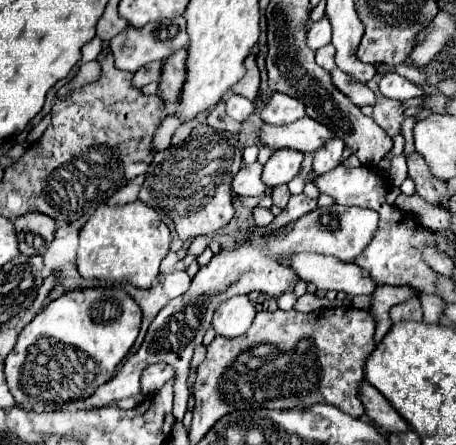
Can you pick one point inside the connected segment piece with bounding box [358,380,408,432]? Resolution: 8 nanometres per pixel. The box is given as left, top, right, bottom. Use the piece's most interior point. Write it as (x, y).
(377, 407)

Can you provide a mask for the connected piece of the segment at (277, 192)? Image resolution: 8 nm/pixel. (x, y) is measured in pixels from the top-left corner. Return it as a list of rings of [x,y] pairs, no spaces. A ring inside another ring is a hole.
[[[283,184],[278,186],[278,188],[274,188],[272,190],[272,200],[274,200],[274,204],[278,206],[278,208],[286,208],[286,204],[288,204],[288,200],[290,200],[290,191],[287,184]]]

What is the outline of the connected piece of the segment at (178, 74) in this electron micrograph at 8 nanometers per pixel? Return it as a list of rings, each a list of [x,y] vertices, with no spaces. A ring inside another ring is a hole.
[[[182,48],[164,60],[162,74],[158,80],[158,94],[162,96],[164,102],[176,104],[178,92],[182,90],[182,80],[186,78],[184,62],[186,62],[186,50],[182,50]]]

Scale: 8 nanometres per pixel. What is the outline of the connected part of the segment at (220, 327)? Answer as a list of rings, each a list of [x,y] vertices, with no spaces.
[[[232,296],[216,308],[212,326],[218,334],[226,338],[236,338],[250,328],[254,316],[256,310],[254,304],[248,300],[248,296]]]

